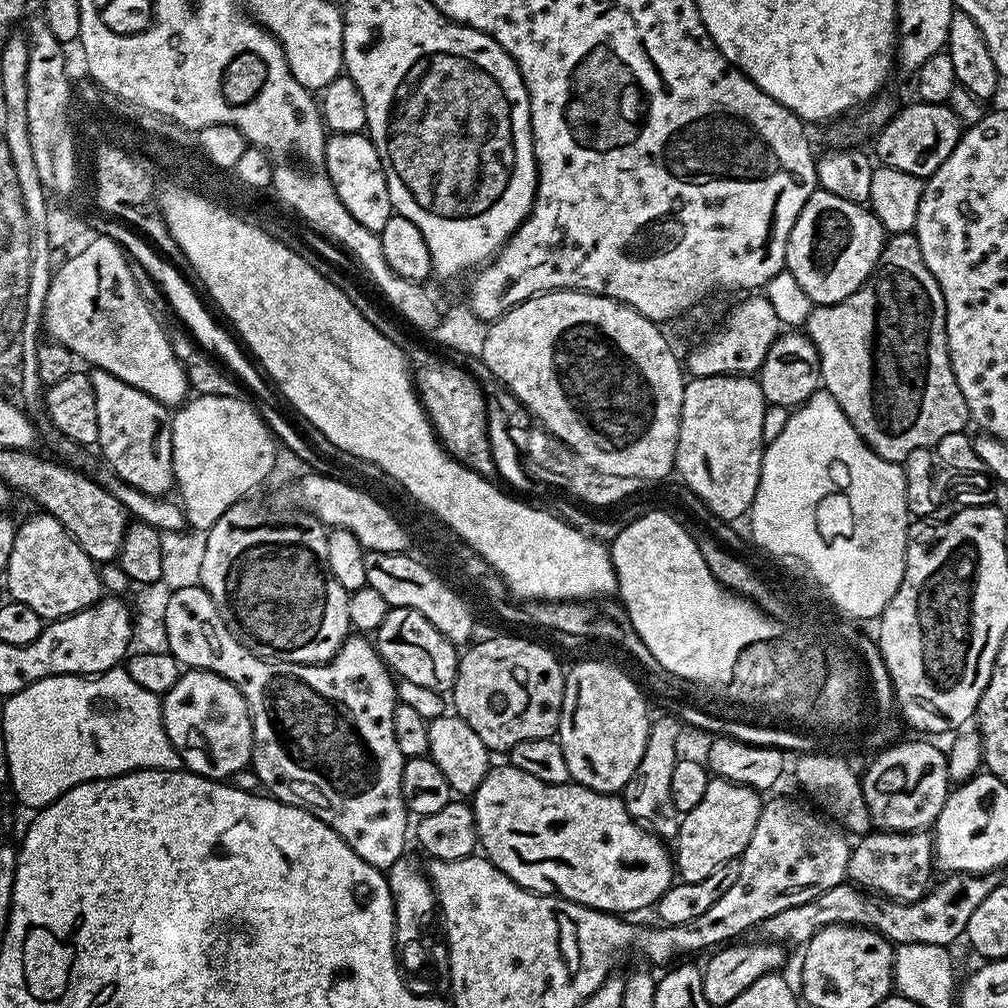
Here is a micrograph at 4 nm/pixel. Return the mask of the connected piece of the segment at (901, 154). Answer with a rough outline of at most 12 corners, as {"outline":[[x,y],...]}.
{"outline":[[915,102],[875,133],[877,165],[927,178],[962,135],[947,104]]}

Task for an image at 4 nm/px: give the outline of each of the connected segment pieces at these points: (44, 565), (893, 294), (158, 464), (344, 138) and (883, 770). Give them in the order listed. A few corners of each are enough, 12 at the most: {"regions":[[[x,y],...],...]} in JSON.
{"regions":[[[47,514],[20,520],[8,596],[44,621],[102,599],[100,568]],[[915,231],[806,335],[823,391],[903,462],[969,427]],[[92,368],[98,448],[130,487],[173,491],[169,409]],[[332,134],[326,170],[356,221],[380,233],[394,214],[374,142]],[[893,742],[862,772],[871,823],[935,825],[950,791],[945,749]]]}

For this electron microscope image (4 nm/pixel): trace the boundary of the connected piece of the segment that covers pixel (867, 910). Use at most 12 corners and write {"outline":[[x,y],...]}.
{"outline":[[999,871],[958,872],[912,904],[845,882],[758,925],[803,946],[831,924],[948,948]]}

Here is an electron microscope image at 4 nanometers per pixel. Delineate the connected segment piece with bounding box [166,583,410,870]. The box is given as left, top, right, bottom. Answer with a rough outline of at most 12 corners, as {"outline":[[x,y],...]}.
{"outline":[[197,583],[168,651],[252,715],[251,771],[370,866],[405,855],[397,681],[367,635],[264,660]]}

